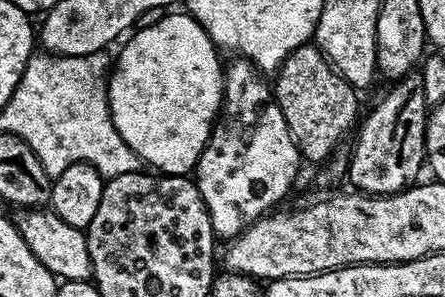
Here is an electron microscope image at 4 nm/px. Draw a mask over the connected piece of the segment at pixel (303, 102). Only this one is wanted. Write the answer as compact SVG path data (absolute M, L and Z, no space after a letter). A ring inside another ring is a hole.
M313 44L293 50L278 67L276 77L278 79L272 82L274 100L280 112L284 112L284 120L292 132L299 154L307 163L325 163L339 149L338 141L350 129L351 133L359 121L359 91L338 75L330 61Z

